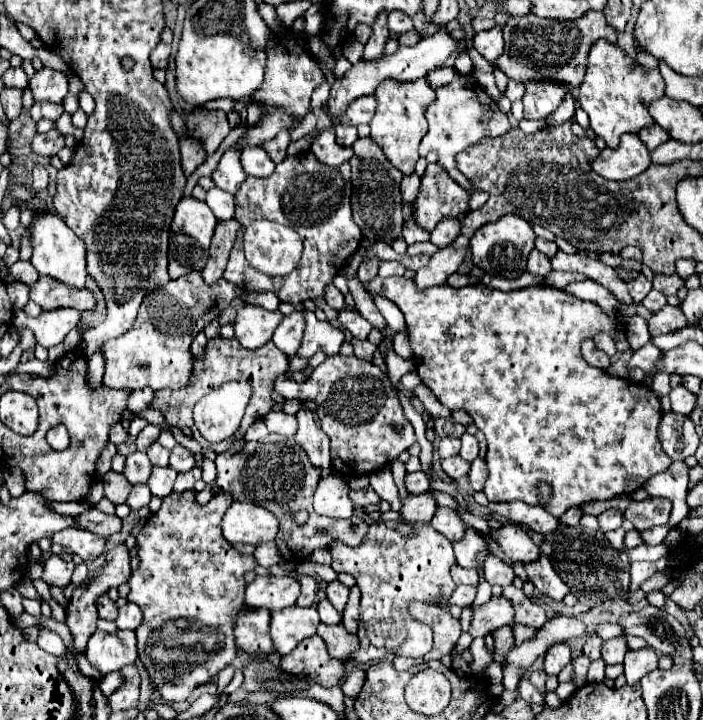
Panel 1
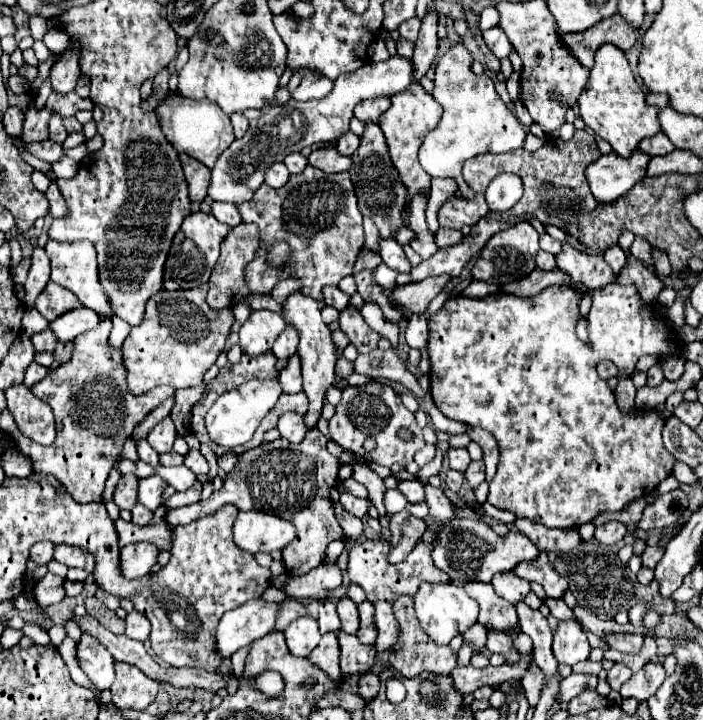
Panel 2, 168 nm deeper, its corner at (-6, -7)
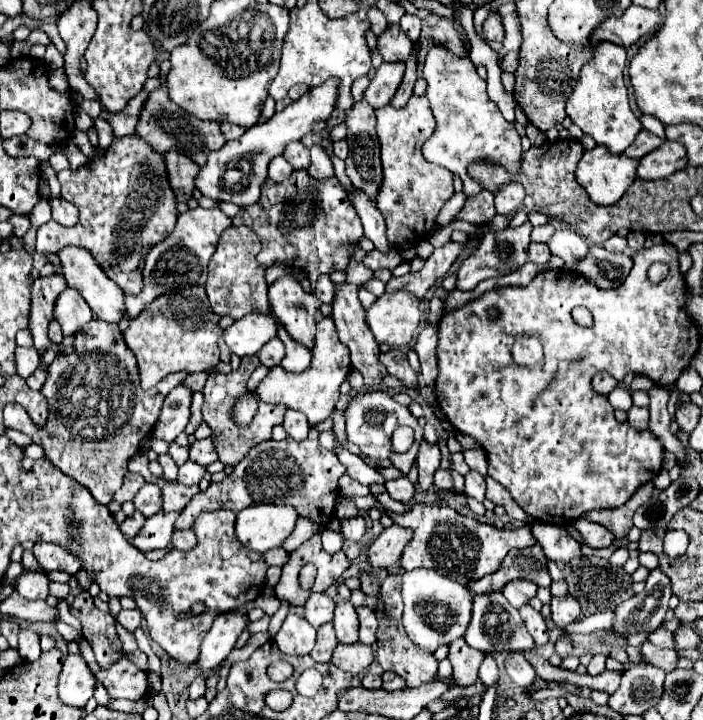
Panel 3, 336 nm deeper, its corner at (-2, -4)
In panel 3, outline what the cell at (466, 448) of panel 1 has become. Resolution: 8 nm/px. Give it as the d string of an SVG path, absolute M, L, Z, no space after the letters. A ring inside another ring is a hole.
M470 470L470 474L466 474L464 478L466 478L466 488L464 488L464 492L466 492L470 498L476 498L478 502L482 502L482 500L484 500L484 492L486 492L484 478L482 478L478 472L474 472L474 470Z

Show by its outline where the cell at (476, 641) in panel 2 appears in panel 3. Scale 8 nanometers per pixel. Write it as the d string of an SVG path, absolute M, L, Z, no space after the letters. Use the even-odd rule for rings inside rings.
M484 652L484 660L480 664L480 680L486 684L486 688L498 680L498 666L488 652Z

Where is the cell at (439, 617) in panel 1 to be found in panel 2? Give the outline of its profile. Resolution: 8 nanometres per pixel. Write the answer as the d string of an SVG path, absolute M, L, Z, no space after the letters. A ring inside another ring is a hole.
M406 595L396 597L394 603L392 603L392 611L394 611L394 617L400 625L400 637L398 637L398 645L394 645L394 649L390 649L390 655L388 655L390 667L396 669L402 677L408 677L408 679L420 675L422 671L430 671L434 675L450 675L450 671L456 667L456 655L452 653L450 647L436 645L434 641L428 639L426 633L422 633L418 619L414 615L412 599L406 597Z

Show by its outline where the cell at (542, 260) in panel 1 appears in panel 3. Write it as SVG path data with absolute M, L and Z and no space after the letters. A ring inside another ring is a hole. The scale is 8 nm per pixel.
M532 242L528 256L530 256L530 260L532 260L534 264L544 266L544 264L550 262L550 256L552 256L552 254L550 254L550 248L548 248L546 244L536 244L536 242Z

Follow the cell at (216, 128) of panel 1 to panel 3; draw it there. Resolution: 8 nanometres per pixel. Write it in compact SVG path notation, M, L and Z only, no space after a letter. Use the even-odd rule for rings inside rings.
M162 86L150 94L148 102L144 104L144 108L140 112L140 122L136 126L136 132L138 132L138 136L146 138L146 142L150 142L150 146L154 146L154 150L158 150L158 152L178 150L178 152L186 154L188 158L192 158L198 166L204 166L208 160L208 154L218 150L222 144L226 144L226 138L220 130L220 122L194 118L190 112L186 112L180 106L176 106L174 102L170 102L166 86Z

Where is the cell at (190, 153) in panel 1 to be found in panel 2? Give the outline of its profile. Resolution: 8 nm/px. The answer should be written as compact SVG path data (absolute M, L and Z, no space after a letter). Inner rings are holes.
M186 153L180 155L180 163L182 163L184 175L186 175L190 201L200 203L206 197L206 189L208 189L208 183L210 183L210 169L206 165L202 165L200 161L194 161Z

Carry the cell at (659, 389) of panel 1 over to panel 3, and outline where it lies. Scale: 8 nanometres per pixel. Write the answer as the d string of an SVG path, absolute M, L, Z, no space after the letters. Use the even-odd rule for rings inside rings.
M570 228L558 230L558 232L550 238L548 248L550 248L552 256L562 258L562 260L564 260L564 268L566 268L566 270L572 270L572 272L576 270L576 264L578 264L582 258L586 258L588 252L590 252L586 240L584 240L578 232L574 232L574 230L570 230Z

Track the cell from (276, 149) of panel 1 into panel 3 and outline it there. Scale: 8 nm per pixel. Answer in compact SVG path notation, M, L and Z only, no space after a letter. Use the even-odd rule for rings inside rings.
M292 142L284 150L284 158L292 164L292 168L308 168L310 166L310 150L302 142Z

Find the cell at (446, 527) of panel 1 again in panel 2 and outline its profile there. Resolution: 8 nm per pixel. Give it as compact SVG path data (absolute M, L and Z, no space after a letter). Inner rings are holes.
M426 485L426 487L424 487L424 493L426 493L426 505L428 505L428 509L430 509L430 517L432 517L438 525L452 521L452 517L454 517L454 513L452 513L452 503L450 503L450 499L444 495L444 491Z

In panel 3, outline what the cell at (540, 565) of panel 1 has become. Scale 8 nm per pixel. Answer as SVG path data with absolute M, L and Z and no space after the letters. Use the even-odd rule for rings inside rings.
M530 546L524 550L510 550L506 560L502 562L500 570L494 574L488 574L486 578L478 582L470 582L466 588L472 594L482 594L482 592L496 592L502 590L502 586L510 580L516 578L526 578L532 580L538 586L550 588L550 574L548 574L548 558L542 552L542 546Z

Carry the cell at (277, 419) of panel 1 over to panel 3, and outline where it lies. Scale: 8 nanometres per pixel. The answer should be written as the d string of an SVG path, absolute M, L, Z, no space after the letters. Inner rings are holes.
M286 410L286 416L284 416L284 430L288 436L292 436L294 440L304 440L308 436L308 422L306 422L306 416L298 410Z

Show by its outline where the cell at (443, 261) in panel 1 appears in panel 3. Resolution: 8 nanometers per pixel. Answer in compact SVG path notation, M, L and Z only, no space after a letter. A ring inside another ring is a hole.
M396 290L392 294L384 292L366 310L366 322L372 328L374 338L390 346L408 344L420 324L420 318L420 300L406 290Z

